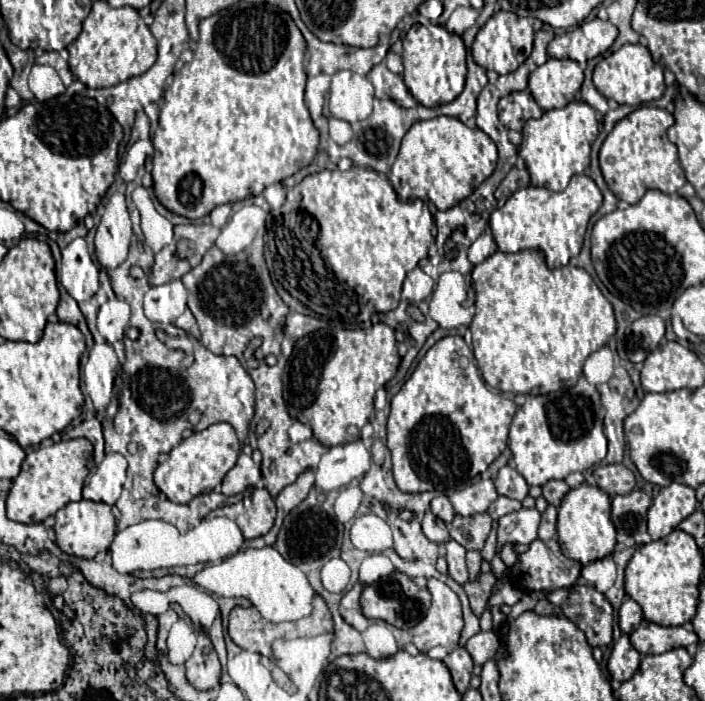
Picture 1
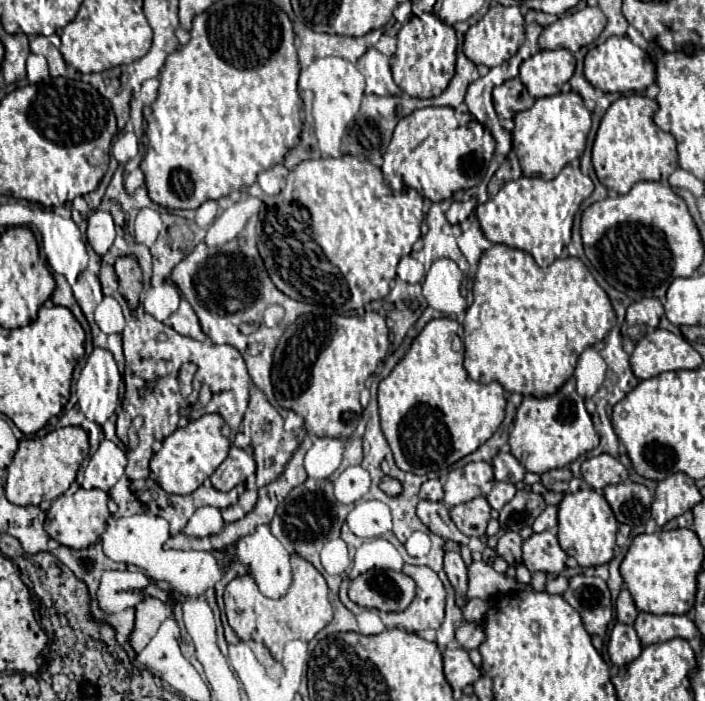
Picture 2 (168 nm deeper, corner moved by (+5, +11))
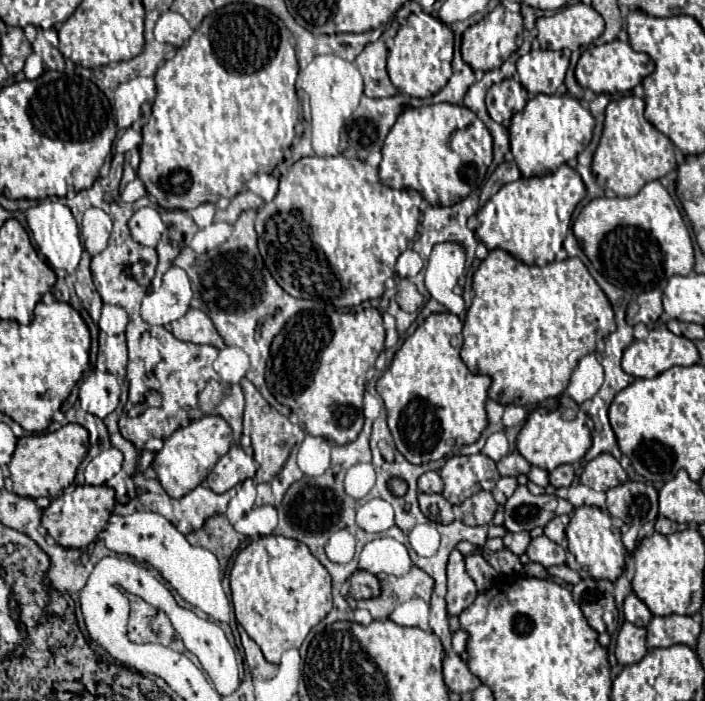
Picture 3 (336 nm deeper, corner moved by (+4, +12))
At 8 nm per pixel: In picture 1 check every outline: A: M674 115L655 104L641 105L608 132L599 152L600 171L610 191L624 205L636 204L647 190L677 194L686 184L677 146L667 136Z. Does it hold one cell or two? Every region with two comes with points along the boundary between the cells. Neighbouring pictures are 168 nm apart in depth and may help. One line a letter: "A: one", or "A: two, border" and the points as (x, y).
A: one

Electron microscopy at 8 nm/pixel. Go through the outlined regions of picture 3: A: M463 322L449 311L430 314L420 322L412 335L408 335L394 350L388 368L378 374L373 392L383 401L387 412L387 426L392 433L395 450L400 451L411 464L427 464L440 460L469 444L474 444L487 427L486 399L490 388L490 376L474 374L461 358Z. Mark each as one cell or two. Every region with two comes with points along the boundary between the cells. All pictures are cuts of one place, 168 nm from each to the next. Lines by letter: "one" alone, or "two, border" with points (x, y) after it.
A: one

